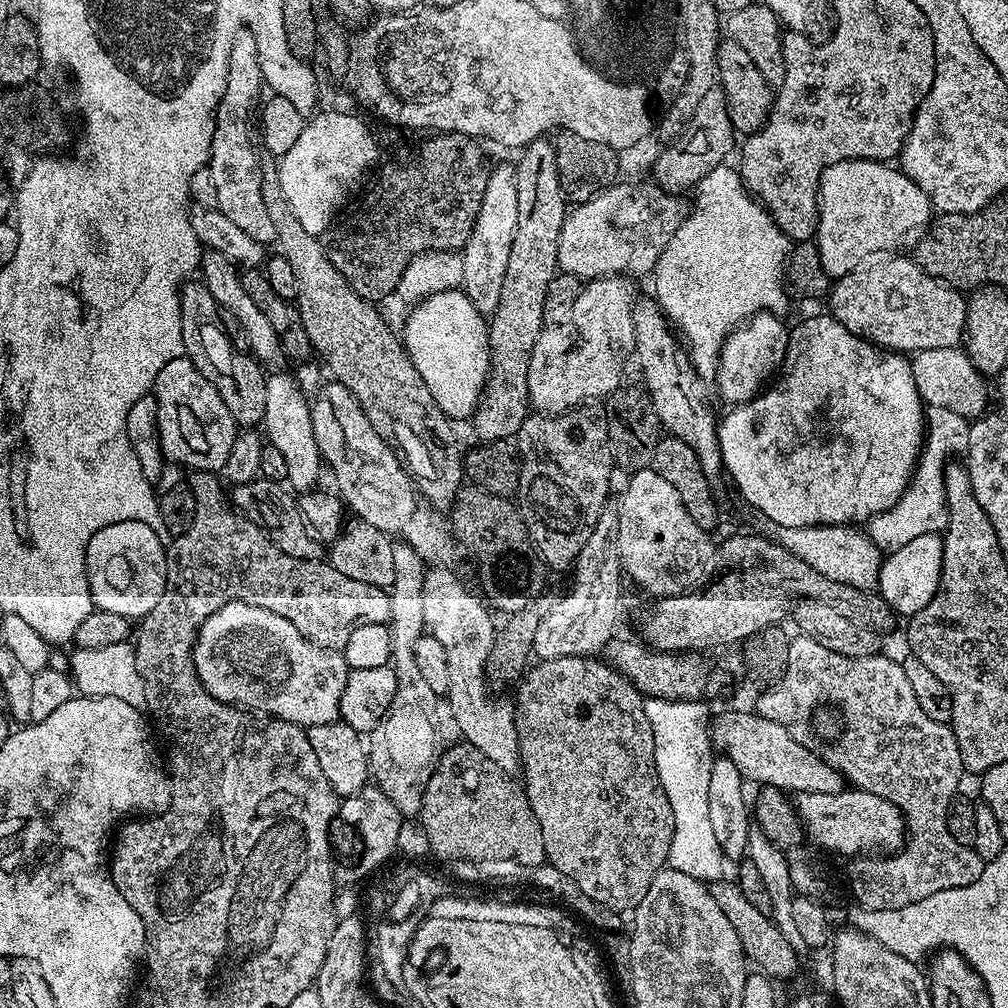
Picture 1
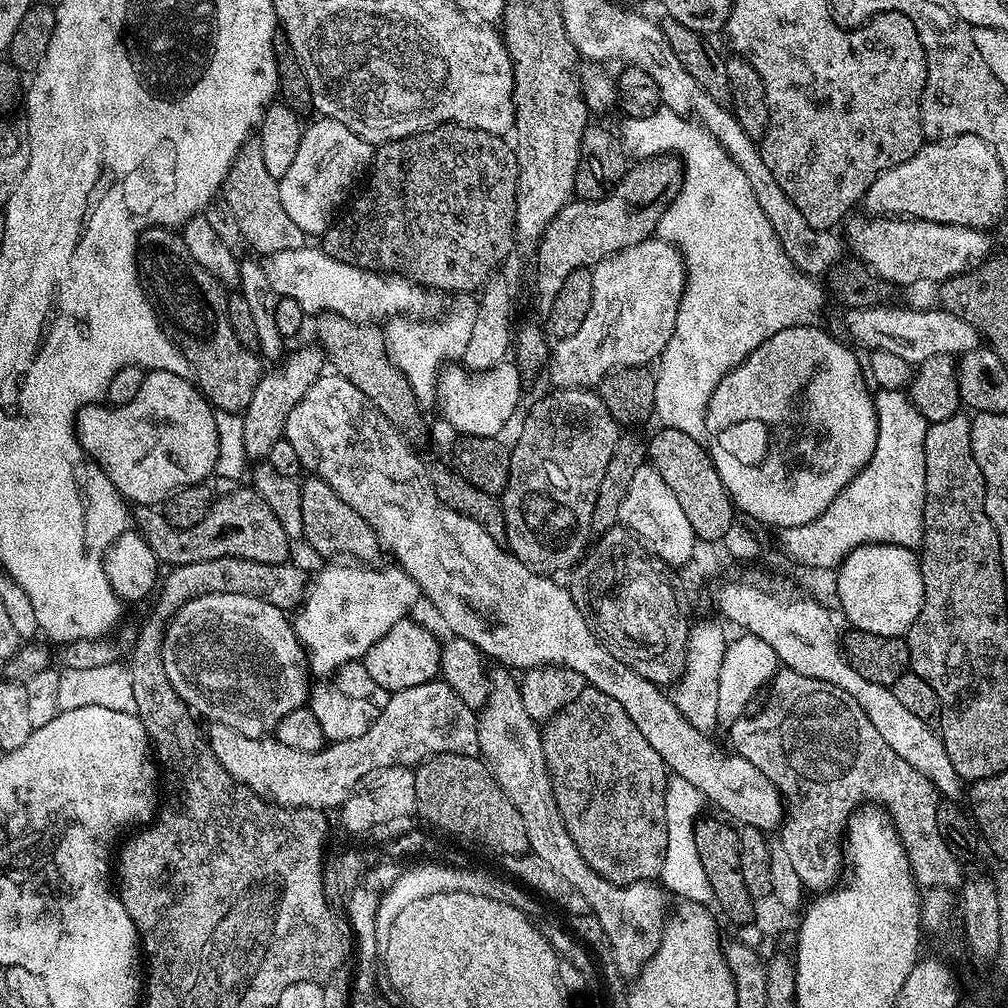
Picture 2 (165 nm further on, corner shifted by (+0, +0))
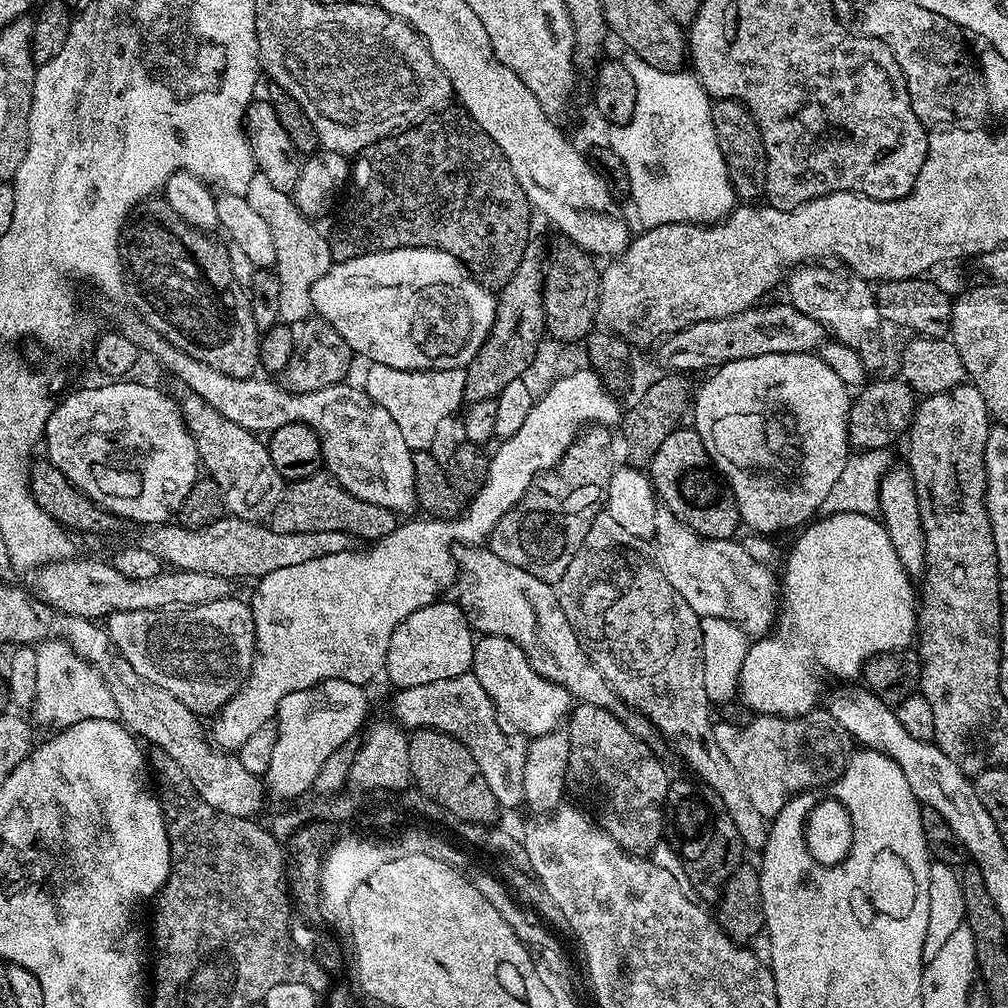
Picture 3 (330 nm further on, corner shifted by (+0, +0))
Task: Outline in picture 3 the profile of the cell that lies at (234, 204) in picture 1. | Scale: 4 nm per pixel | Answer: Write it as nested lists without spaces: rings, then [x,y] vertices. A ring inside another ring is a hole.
[[[257,172],[250,182],[247,198],[251,208],[270,225],[274,233],[274,254],[276,255],[275,274],[280,282],[280,318],[289,326],[303,325],[309,316],[313,315],[312,287],[322,274],[332,269],[334,263],[332,251],[328,245],[328,236],[320,233],[315,228],[313,221],[298,210],[295,200],[291,195],[282,190],[277,190],[266,174]]]

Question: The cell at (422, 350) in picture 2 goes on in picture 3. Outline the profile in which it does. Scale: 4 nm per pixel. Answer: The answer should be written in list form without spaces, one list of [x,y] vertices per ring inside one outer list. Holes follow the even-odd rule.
[[[369,363],[362,386],[372,400],[394,419],[406,444],[412,451],[429,451],[438,426],[449,419],[463,405],[466,370],[451,368],[446,371],[432,369],[428,372],[404,372],[382,363]]]

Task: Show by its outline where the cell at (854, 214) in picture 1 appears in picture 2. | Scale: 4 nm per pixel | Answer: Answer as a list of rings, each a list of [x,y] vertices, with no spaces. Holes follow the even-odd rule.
[[[855,216],[847,221],[847,247],[856,251],[853,252],[855,259],[862,261],[874,275],[881,276],[892,286],[920,284],[923,280],[943,282],[972,268],[979,268],[994,252],[989,233],[978,228],[911,218],[878,216],[863,220],[862,217]]]

